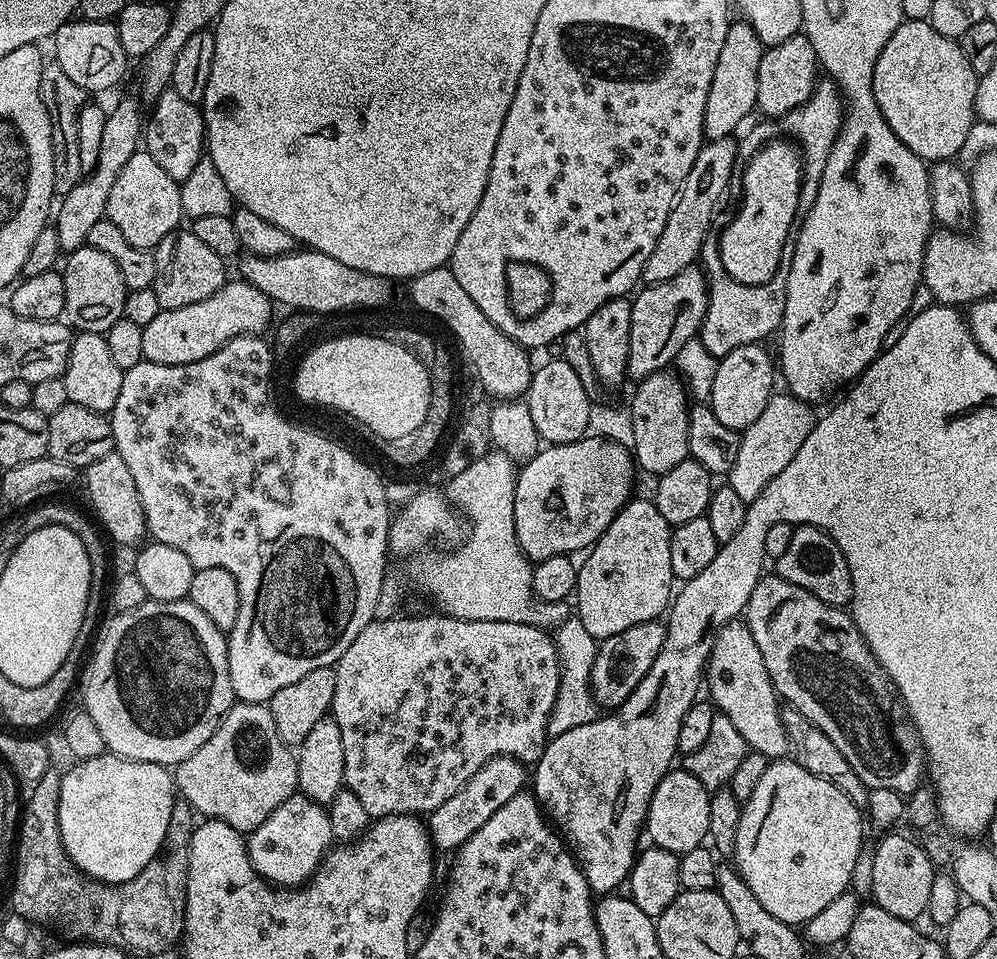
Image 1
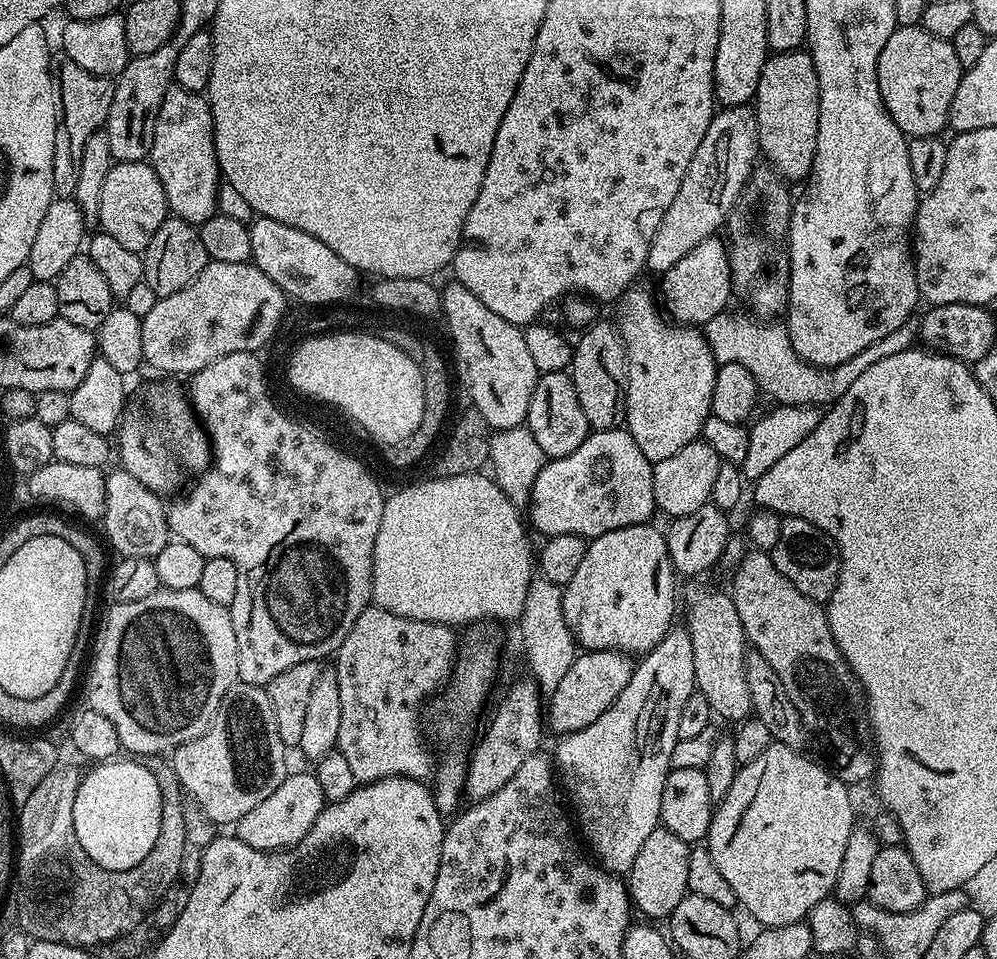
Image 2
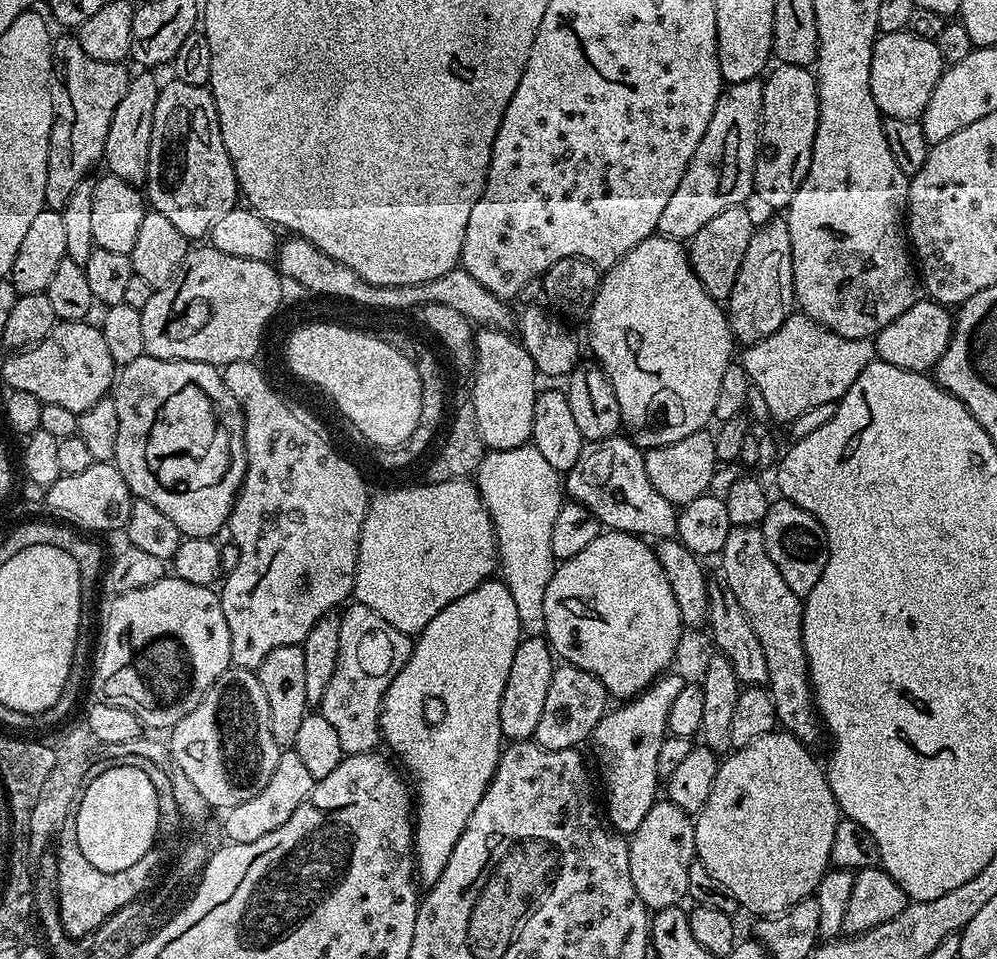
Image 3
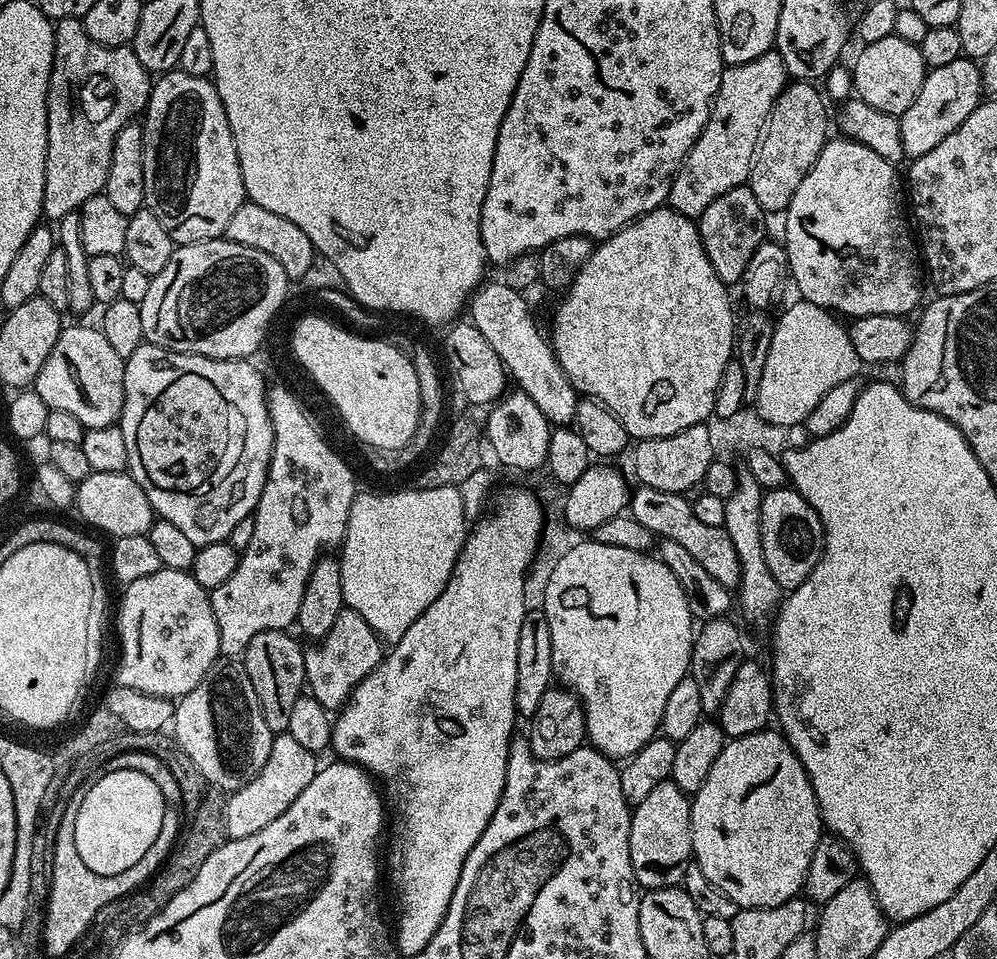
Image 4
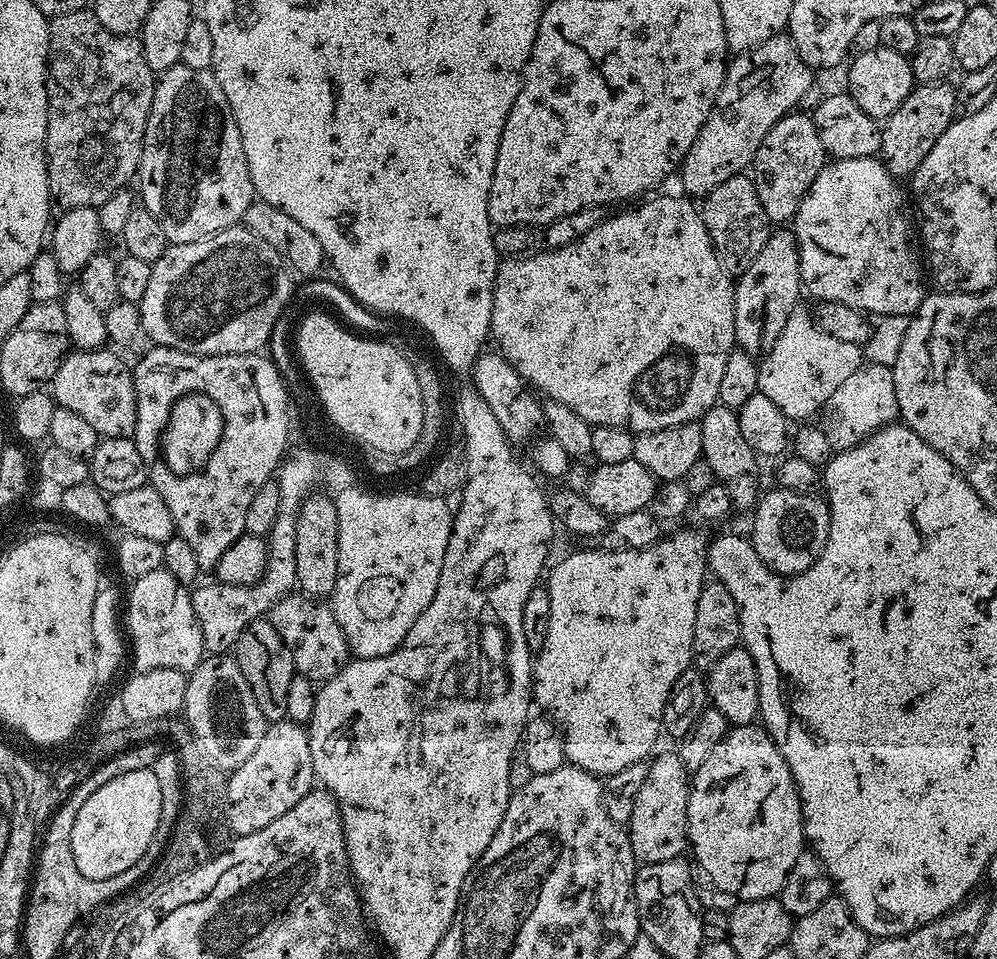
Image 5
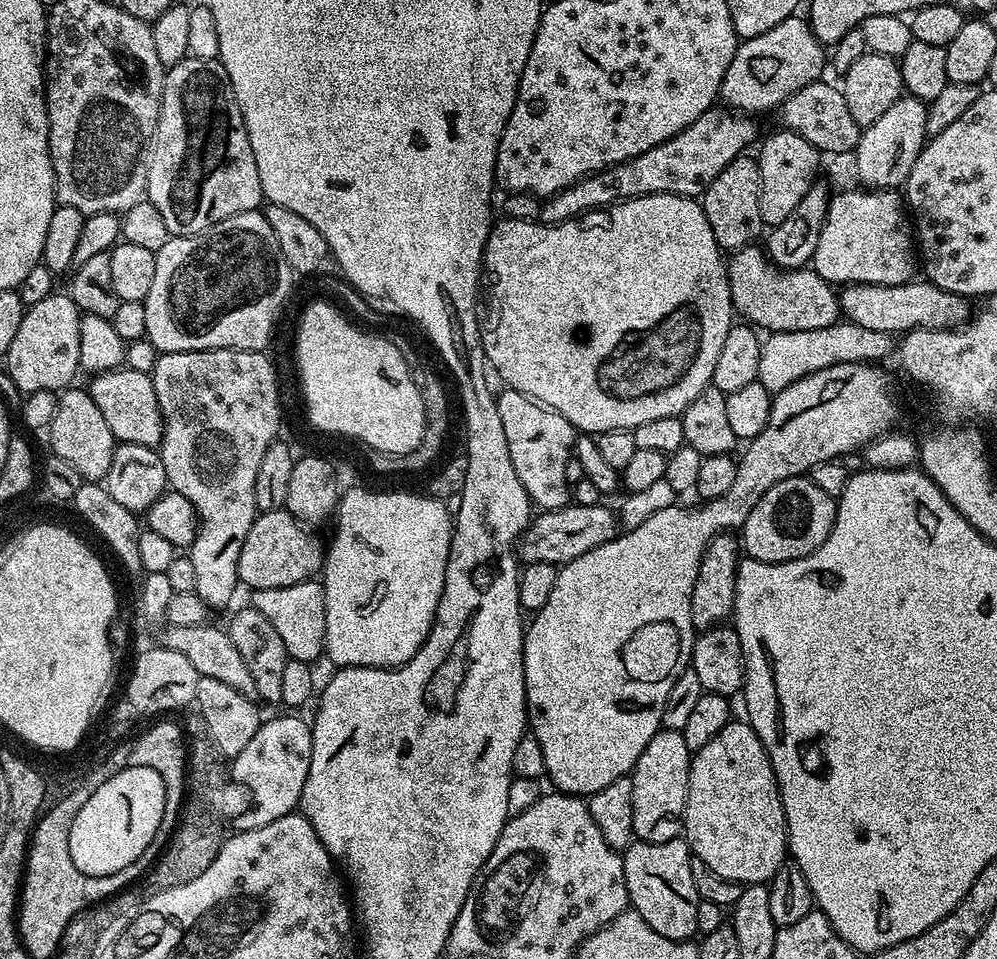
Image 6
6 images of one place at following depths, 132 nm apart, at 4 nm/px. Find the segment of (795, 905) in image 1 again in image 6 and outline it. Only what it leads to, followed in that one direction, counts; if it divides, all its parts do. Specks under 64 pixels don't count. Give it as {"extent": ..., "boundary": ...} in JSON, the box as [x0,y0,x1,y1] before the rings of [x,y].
{"extent":[683,718,788,886],"boundary":[[[740,718],[728,721],[702,750],[692,757],[688,771],[688,797],[684,807],[683,839],[688,841],[695,859],[706,862],[714,874],[747,886],[750,884],[767,884],[788,856],[788,831],[786,814],[782,810],[782,798],[770,758],[754,730]]]}

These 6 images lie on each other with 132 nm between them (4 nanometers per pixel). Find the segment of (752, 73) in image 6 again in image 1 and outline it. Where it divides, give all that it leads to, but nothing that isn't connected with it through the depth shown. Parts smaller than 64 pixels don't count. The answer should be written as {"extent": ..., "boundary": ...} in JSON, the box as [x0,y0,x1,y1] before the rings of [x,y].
{"extent":[642,138,737,285],"boundary":[[[729,138],[708,140],[700,148],[698,158],[694,158],[694,166],[690,166],[690,174],[686,174],[686,182],[680,187],[676,205],[670,210],[670,218],[666,218],[666,226],[662,226],[662,238],[658,238],[658,246],[654,246],[650,258],[646,258],[642,277],[645,285],[666,282],[666,278],[682,274],[682,270],[699,261],[706,234],[711,231],[712,220],[724,203],[728,185],[732,183],[737,147],[737,141]]]}

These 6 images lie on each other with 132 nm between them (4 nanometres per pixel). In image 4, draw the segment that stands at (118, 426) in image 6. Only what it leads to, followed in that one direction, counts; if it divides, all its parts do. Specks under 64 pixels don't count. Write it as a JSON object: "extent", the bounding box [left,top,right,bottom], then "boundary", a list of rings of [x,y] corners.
{"extent":[34,326,125,429],"boundary":[[[64,326],[58,342],[54,342],[54,350],[50,350],[50,358],[46,358],[42,370],[38,370],[34,391],[50,410],[74,414],[85,429],[110,426],[119,421],[124,405],[124,362],[125,357],[112,349],[99,327]]]}

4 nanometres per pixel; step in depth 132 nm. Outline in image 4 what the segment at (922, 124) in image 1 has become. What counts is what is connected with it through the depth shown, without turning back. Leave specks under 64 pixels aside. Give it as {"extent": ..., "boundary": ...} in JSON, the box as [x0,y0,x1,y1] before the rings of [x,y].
{"extent":[850,34,926,118],"boundary":[[[893,34],[865,44],[859,50],[856,61],[850,64],[855,95],[862,102],[874,106],[874,110],[899,118],[903,112],[910,110],[910,102],[914,102],[914,98],[918,98],[918,90],[922,90],[926,65],[919,44],[911,44]]]}

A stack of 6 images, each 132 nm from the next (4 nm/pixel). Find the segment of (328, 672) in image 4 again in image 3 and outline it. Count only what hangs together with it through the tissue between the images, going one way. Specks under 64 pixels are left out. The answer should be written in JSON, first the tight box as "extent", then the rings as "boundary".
{"extent":[318,602,414,756],"boundary":[[[359,602],[349,603],[339,613],[339,617],[338,666],[334,666],[334,674],[330,678],[329,685],[326,686],[326,694],[322,696],[318,711],[326,718],[326,722],[330,722],[330,726],[334,726],[334,730],[338,730],[338,738],[344,755],[353,756],[373,751],[377,747],[375,744],[381,743],[380,707],[390,682],[394,682],[398,670],[402,670],[402,666],[406,666],[412,653],[414,640],[409,633],[394,630],[394,626],[390,626],[390,622],[386,622],[386,618],[382,618],[382,614],[374,614],[374,610],[370,610],[370,606]]]}

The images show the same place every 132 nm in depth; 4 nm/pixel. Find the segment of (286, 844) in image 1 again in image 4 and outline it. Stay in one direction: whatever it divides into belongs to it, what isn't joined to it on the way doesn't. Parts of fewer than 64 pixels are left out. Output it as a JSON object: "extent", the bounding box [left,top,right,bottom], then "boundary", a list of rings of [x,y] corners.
{"extent":[224,735,318,839],"boundary":[[[277,735],[270,746],[270,758],[266,758],[266,766],[258,770],[258,774],[249,784],[231,793],[224,801],[224,821],[228,839],[250,838],[250,834],[266,830],[266,826],[270,826],[274,818],[286,814],[294,798],[298,798],[298,794],[302,794],[302,790],[306,790],[306,786],[314,782],[318,771],[316,760],[317,753],[306,750],[306,746],[302,746],[292,736]]]}

